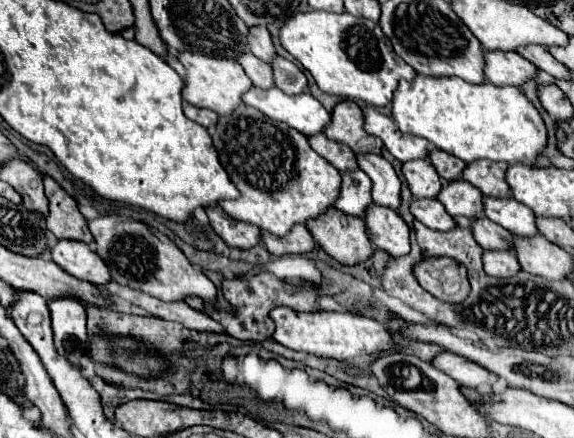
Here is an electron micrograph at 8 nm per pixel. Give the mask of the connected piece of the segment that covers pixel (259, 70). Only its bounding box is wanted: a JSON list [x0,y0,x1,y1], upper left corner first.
[237,51,273,89]

